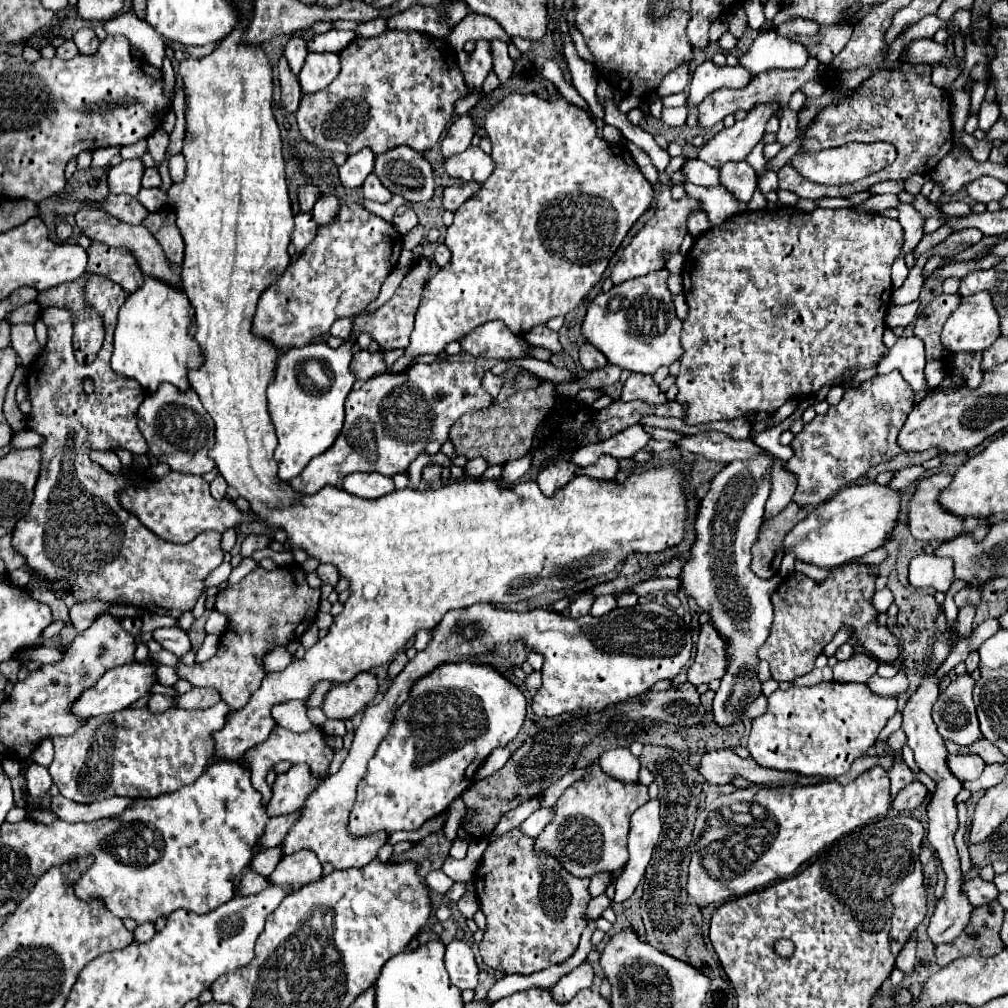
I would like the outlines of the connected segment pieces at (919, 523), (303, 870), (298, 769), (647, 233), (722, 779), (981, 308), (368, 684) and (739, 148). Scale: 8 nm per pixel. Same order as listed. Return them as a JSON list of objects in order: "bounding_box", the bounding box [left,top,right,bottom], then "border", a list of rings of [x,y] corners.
[{"bounding_box":[907,473,963,541],"border":[[[937,473],[917,483],[909,499],[907,525],[911,535],[921,541],[945,541],[963,533],[963,519],[937,505],[937,495],[951,483],[949,473]]]},{"bounding_box":[269,851,321,891],"border":[[[297,851],[281,859],[277,869],[271,873],[269,883],[279,887],[287,885],[293,891],[317,879],[321,879],[321,863],[317,855],[313,855],[313,851]]]},{"bounding_box":[267,765,319,815],"border":[[[295,765],[287,773],[277,775],[273,783],[273,797],[267,803],[267,815],[287,815],[293,811],[299,811],[307,795],[317,787],[319,779],[311,777],[311,771],[307,765]]]},{"bounding_box":[611,185,701,283],"border":[[[663,185],[657,193],[655,199],[655,213],[653,217],[645,223],[645,227],[631,239],[631,243],[623,249],[617,265],[611,271],[613,283],[623,283],[633,277],[641,277],[647,273],[655,273],[665,267],[665,257],[679,253],[683,237],[689,233],[687,231],[687,217],[695,211],[701,211],[701,201],[693,199],[689,193],[685,193],[681,199],[673,199],[671,187]]]},{"bounding_box":[697,749,803,785],"border":[[[719,749],[707,751],[701,757],[697,767],[699,775],[711,785],[725,785],[731,783],[735,777],[743,777],[753,783],[795,783],[803,775],[781,775],[779,771],[763,769],[755,763],[755,759],[741,759],[733,749]]]},{"bounding_box":[941,291,999,353],"border":[[[983,291],[971,297],[963,297],[961,305],[947,319],[941,341],[953,353],[975,353],[985,351],[999,335],[999,315],[993,309],[991,295]]]},{"bounding_box":[323,673,377,719],"border":[[[361,673],[347,685],[335,685],[325,695],[323,713],[327,719],[351,719],[355,713],[365,709],[377,693],[377,679],[371,673]]]},{"bounding_box":[697,101,777,167],"border":[[[777,101],[755,105],[743,121],[735,121],[733,127],[727,127],[711,137],[699,151],[697,159],[713,167],[721,167],[727,161],[743,161],[763,139],[765,123],[777,111],[777,107]]]}]

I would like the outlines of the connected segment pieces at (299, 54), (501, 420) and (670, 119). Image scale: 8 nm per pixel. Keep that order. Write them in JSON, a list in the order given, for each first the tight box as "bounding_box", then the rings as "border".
[{"bounding_box":[285,33,307,75],"border":[[[297,33],[285,45],[285,57],[287,57],[287,61],[289,61],[289,65],[291,65],[291,69],[293,69],[295,75],[303,67],[305,55],[307,55],[307,39],[301,33]]]},{"bounding_box":[451,383,557,465],"border":[[[541,383],[535,391],[517,391],[505,401],[493,403],[487,411],[475,411],[463,415],[451,429],[451,441],[455,445],[455,455],[465,455],[467,459],[483,457],[489,465],[503,465],[511,459],[521,459],[527,455],[535,429],[557,401],[555,385]]]},{"bounding_box":[661,107,687,125],"border":[[[665,107],[663,109],[663,115],[661,115],[661,121],[663,125],[685,125],[685,119],[687,119],[687,109],[685,107]]]}]

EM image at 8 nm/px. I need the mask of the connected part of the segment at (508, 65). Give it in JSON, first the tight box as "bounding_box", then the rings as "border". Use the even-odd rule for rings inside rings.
{"bounding_box":[490,41,513,83],"border":[[[490,41],[493,56],[492,71],[499,77],[501,83],[505,83],[513,75],[513,59],[507,53],[507,43],[505,41]]]}

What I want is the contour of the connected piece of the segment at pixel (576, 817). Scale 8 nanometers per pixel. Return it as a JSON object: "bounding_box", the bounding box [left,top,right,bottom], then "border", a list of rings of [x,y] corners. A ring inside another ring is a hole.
{"bounding_box":[535,763,649,877],"border":[[[591,763],[585,767],[583,779],[567,787],[561,799],[553,805],[553,819],[537,835],[535,851],[537,855],[553,855],[561,867],[575,877],[591,877],[603,871],[617,875],[629,859],[629,819],[645,801],[649,801],[649,795],[643,783],[617,781],[605,775],[599,763]]]}

